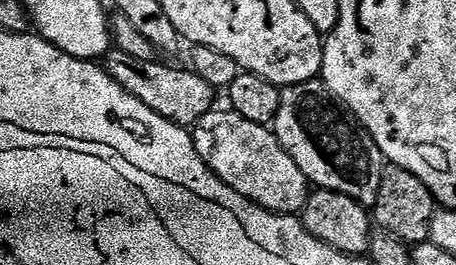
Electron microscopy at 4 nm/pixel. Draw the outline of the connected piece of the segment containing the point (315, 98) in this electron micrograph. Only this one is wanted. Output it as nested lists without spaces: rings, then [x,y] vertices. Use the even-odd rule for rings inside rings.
[[[318,78],[281,88],[279,114],[271,125],[277,140],[295,158],[314,189],[347,194],[355,202],[371,206],[377,201],[387,161],[383,150],[371,138],[357,117],[329,93],[325,81]]]

